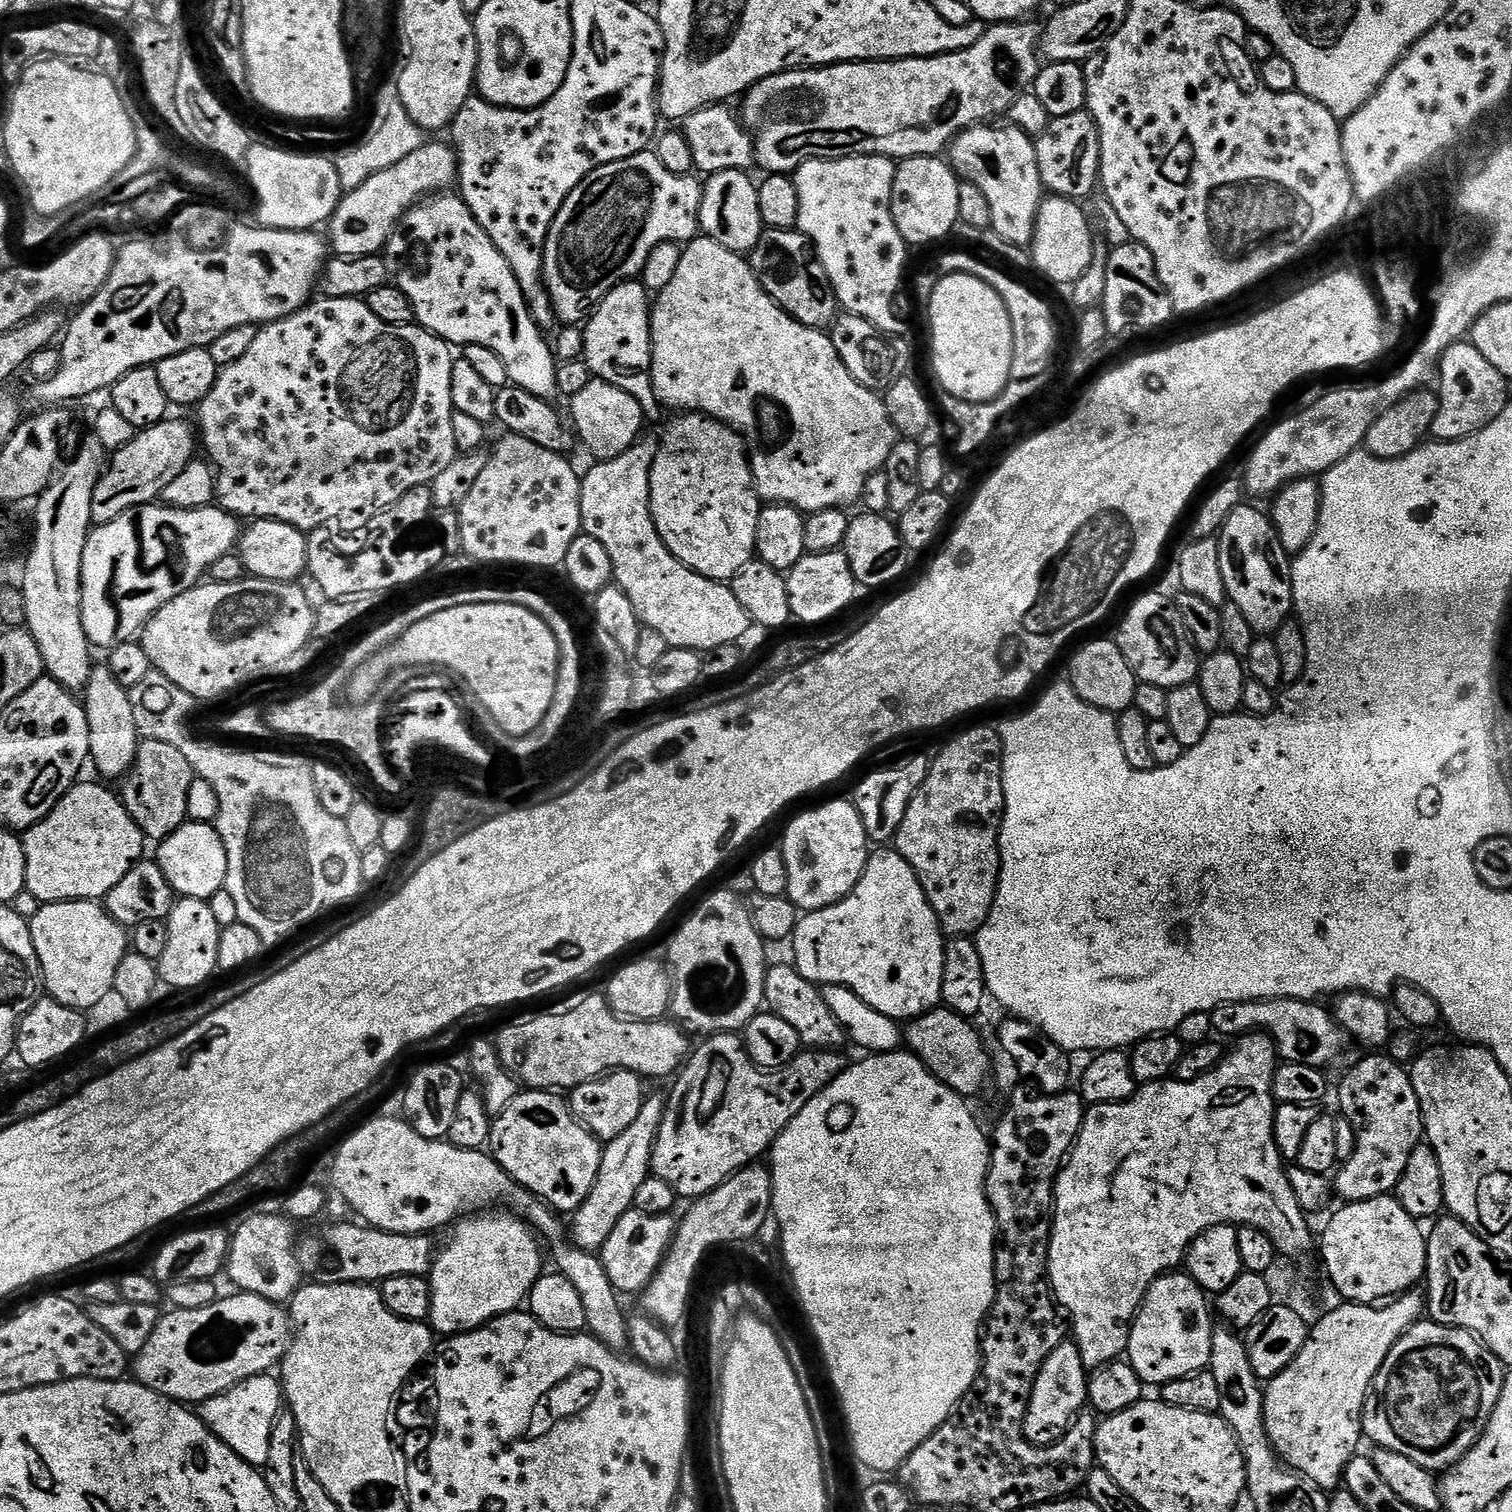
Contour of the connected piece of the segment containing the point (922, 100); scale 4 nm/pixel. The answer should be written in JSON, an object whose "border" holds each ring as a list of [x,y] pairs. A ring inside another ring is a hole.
{"border":[[[1032,22],[991,25],[985,31],[984,36],[978,38],[978,42],[974,42],[974,46],[963,48],[957,52],[947,52],[941,56],[915,56],[909,60],[869,60],[850,64],[833,64],[822,68],[798,68],[795,72],[783,72],[752,85],[742,96],[742,101],[744,100],[742,120],[754,137],[755,163],[761,164],[765,168],[763,171],[768,174],[792,174],[796,169],[801,168],[807,160],[841,160],[851,156],[886,156],[899,162],[915,156],[940,156],[956,139],[959,132],[983,125],[985,122],[995,121],[992,120],[995,116],[1003,117],[1007,113],[1008,107],[1035,85],[1036,75],[1042,67],[1042,60],[1038,55],[1041,29],[1028,23]]]}

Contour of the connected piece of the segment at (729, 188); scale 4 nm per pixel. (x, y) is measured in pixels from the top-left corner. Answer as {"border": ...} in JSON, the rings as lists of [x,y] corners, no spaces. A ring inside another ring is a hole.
{"border":[[[726,170],[713,173],[703,185],[704,194],[700,207],[701,233],[732,252],[751,253],[764,231],[761,210],[758,207],[758,186],[747,171]]]}

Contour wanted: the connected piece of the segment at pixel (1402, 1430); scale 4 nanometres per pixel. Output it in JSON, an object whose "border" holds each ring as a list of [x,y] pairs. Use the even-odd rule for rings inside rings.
{"border":[[[1421,1318],[1390,1350],[1364,1403],[1362,1432],[1377,1448],[1394,1450],[1428,1472],[1443,1474],[1476,1445],[1500,1395],[1505,1365],[1471,1332]]]}

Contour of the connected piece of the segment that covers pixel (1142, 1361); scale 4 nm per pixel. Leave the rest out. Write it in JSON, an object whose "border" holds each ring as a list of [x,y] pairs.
{"border":[[[1180,1270],[1159,1276],[1150,1290],[1146,1290],[1144,1301],[1132,1321],[1127,1363],[1148,1386],[1159,1386],[1205,1371],[1212,1363],[1212,1320],[1214,1312],[1209,1297],[1192,1281],[1191,1276]]]}

